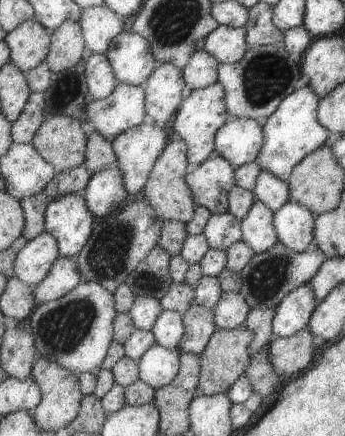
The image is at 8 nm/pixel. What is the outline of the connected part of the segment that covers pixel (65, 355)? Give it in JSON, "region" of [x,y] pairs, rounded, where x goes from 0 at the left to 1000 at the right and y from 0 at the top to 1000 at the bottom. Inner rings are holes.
{"region":[[[238,644],[174,686],[113,697],[78,736],[107,814],[139,819],[197,846],[220,869],[299,835],[330,787],[330,734],[342,709],[333,674],[278,644]]]}

